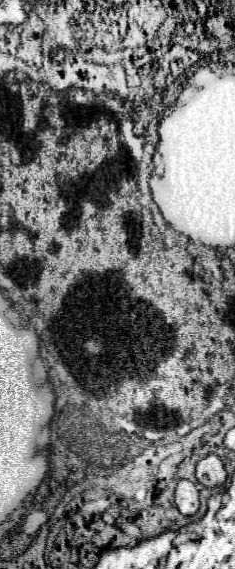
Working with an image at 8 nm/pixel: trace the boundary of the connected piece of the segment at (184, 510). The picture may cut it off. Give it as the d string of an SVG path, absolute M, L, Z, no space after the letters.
M181 479L177 483L177 487L175 487L175 505L181 511L181 515L193 515L199 509L199 491L191 481Z

